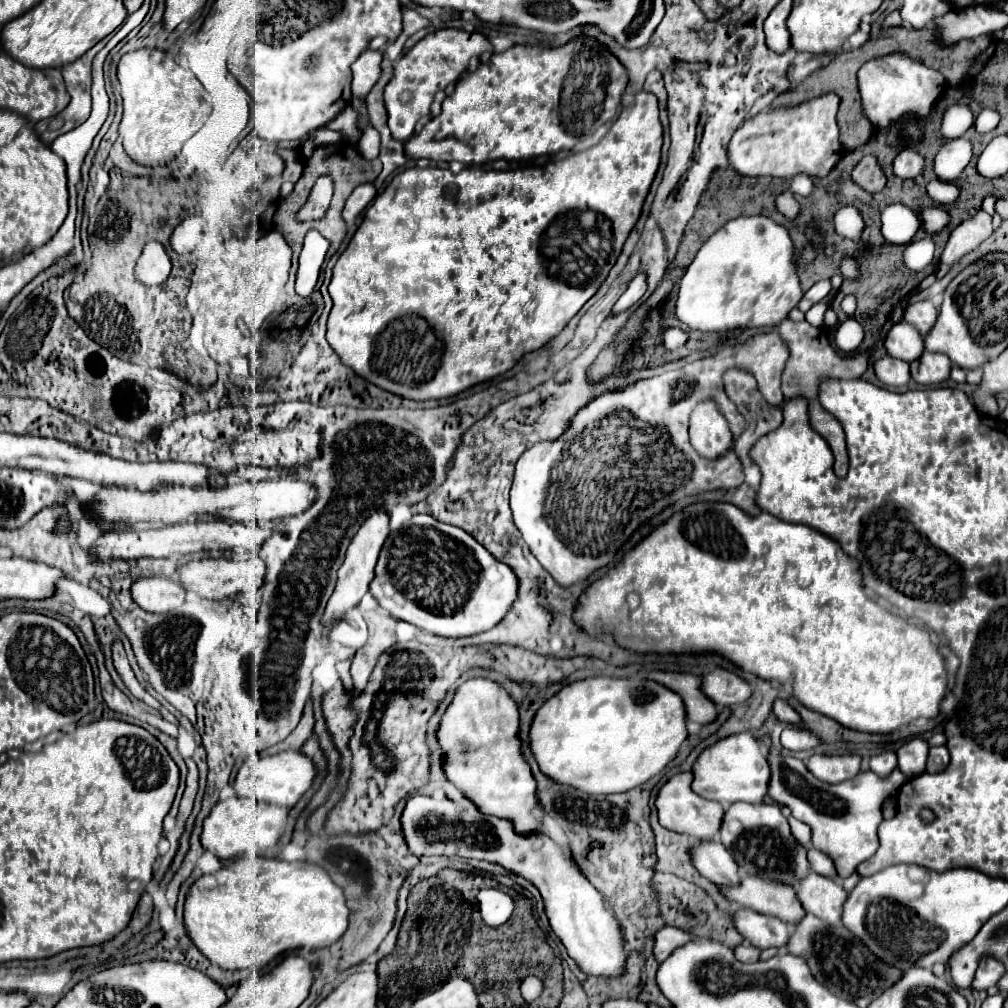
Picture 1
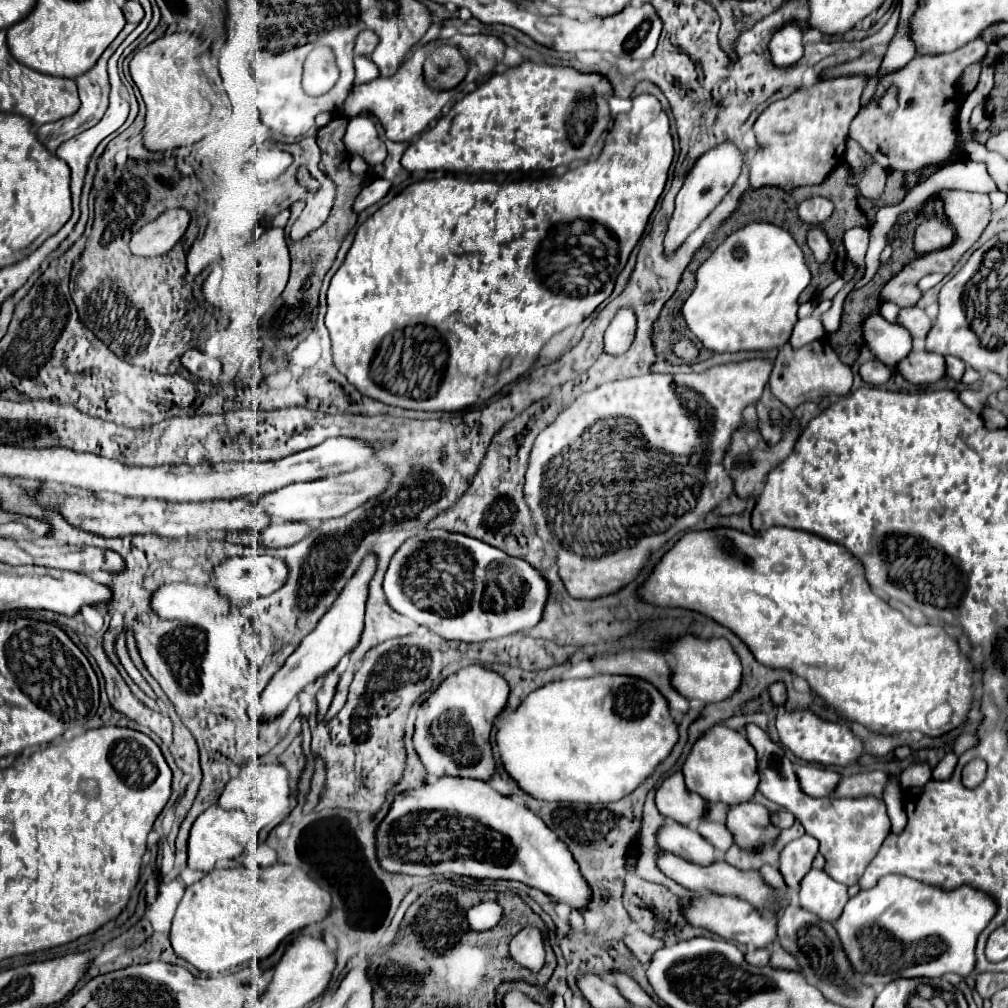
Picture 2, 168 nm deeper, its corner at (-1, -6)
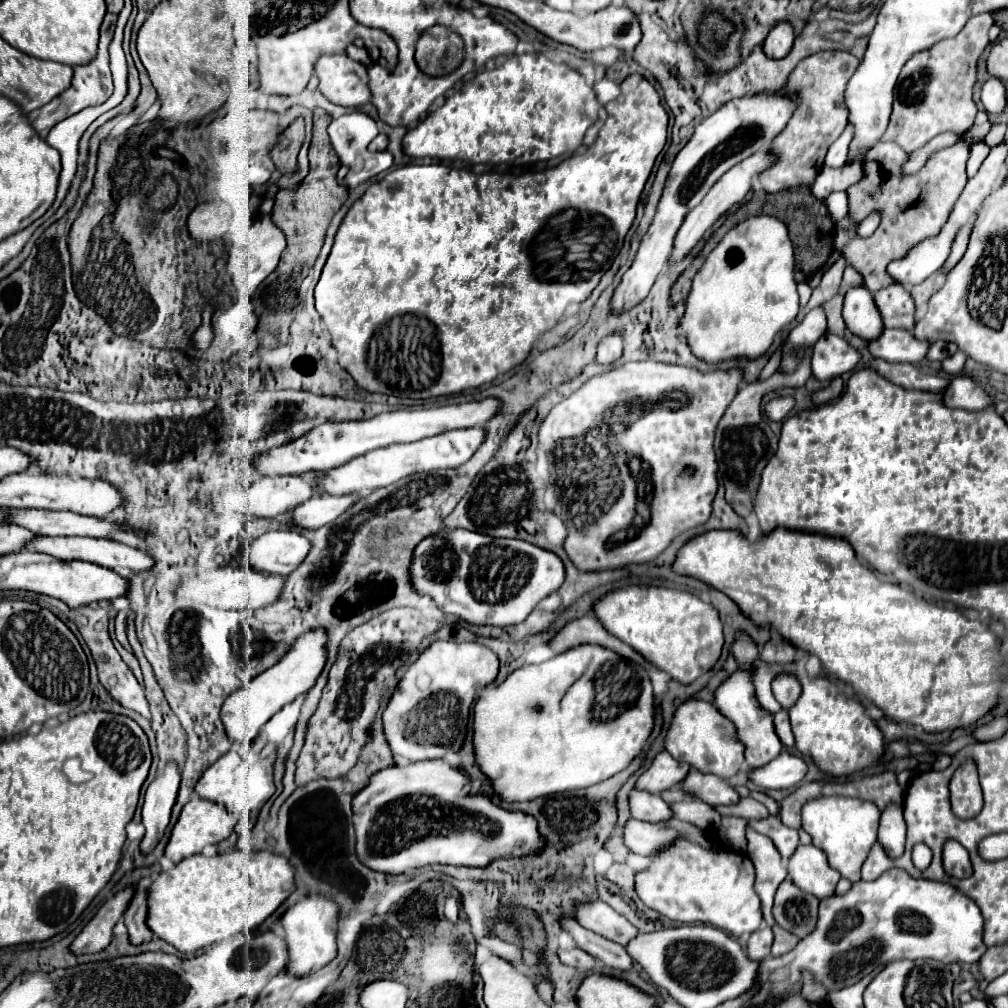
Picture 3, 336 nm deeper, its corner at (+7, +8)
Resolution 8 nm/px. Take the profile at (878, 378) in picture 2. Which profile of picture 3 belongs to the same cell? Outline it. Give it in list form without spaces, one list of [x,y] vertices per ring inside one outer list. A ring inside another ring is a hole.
[[[826,332],[814,346],[812,372],[818,380],[830,380],[832,376],[840,376],[844,372],[854,370],[860,358],[860,352],[852,348],[846,340]]]

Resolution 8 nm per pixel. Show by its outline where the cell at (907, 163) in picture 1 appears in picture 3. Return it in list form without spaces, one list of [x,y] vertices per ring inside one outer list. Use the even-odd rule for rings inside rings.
[[[992,14],[974,16],[960,30],[960,34],[934,44],[930,50],[918,52],[908,60],[908,64],[904,64],[896,84],[896,100],[890,124],[880,138],[882,142],[894,142],[904,152],[912,152],[938,134],[962,134],[966,128],[972,126],[976,116],[976,104],[972,102],[976,64],[984,48],[988,46],[988,30],[992,24]],[[932,106],[936,106],[936,118],[932,116]]]

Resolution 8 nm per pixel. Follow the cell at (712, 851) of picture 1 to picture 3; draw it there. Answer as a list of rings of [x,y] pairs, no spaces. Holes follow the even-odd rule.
[[[642,790],[630,792],[630,810],[632,810],[632,818],[652,822],[652,824],[668,822],[674,818],[674,812],[668,802],[664,802],[656,794],[642,792]]]

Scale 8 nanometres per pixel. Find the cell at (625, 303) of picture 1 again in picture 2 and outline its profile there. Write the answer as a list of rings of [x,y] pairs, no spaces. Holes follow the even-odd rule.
[[[622,308],[606,330],[604,352],[612,356],[624,354],[632,346],[634,334],[636,334],[636,316],[632,308]]]

